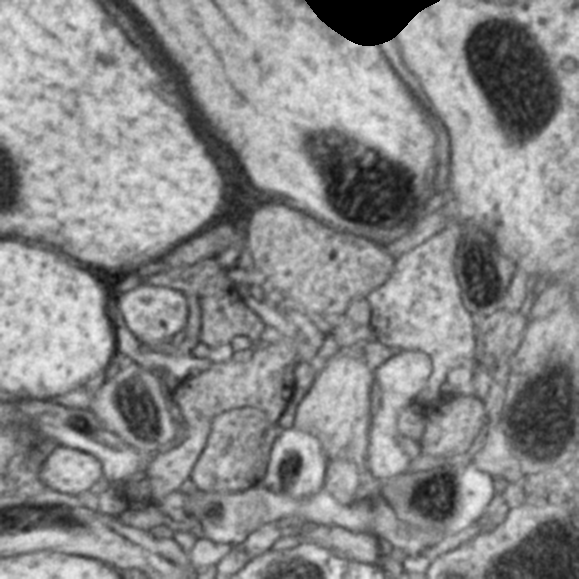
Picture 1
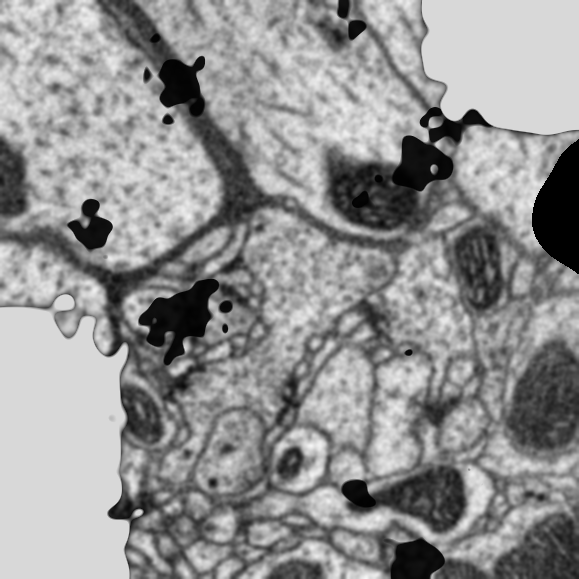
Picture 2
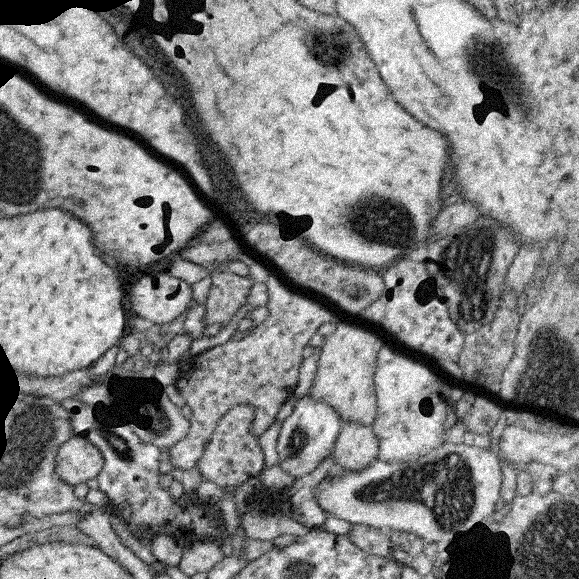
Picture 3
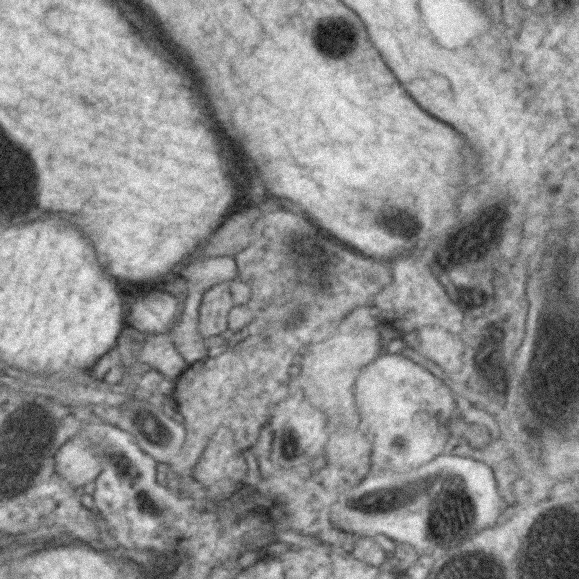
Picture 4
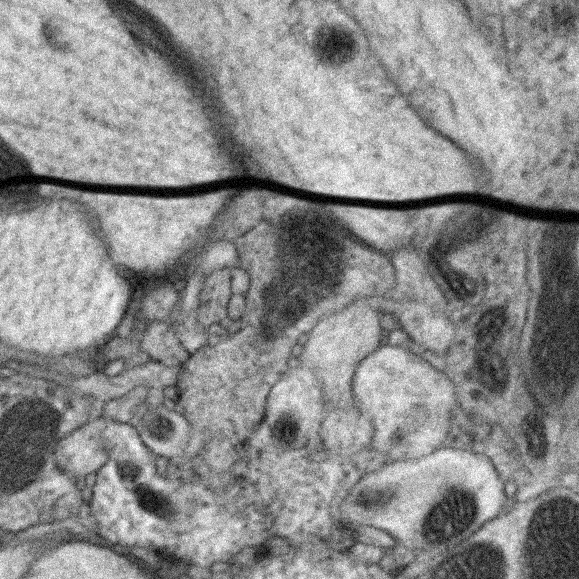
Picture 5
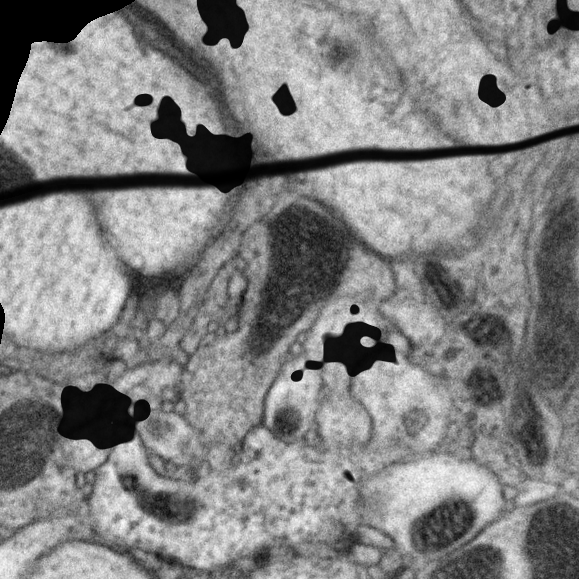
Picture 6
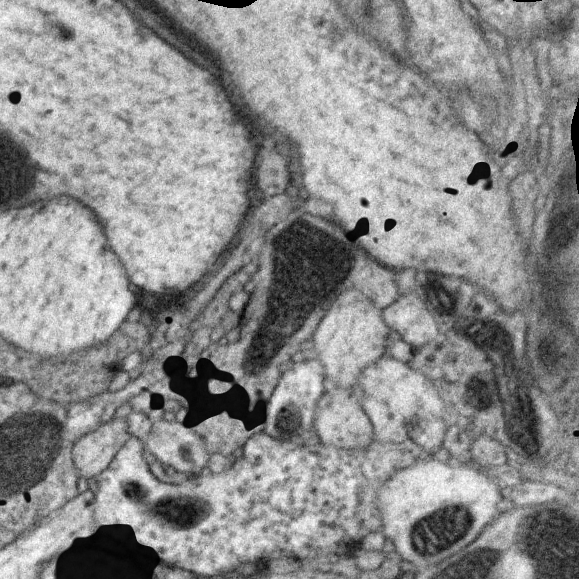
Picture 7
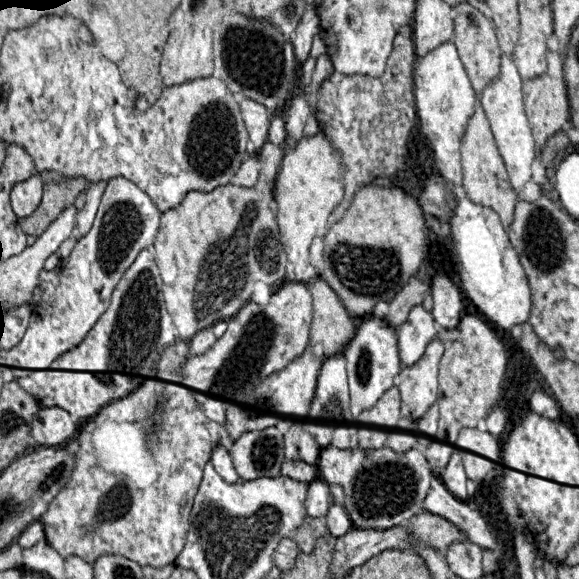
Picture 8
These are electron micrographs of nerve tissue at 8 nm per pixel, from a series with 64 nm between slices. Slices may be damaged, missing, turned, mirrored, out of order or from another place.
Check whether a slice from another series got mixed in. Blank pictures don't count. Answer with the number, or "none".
8

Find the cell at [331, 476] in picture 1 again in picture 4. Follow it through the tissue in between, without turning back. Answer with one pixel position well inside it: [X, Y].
[346, 447]

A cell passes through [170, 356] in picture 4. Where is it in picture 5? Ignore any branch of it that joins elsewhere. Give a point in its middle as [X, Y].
[161, 342]

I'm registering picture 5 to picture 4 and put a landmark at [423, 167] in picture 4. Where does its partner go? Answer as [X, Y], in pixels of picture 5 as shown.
[423, 182]

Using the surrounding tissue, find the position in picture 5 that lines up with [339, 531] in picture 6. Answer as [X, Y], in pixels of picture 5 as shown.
[340, 531]

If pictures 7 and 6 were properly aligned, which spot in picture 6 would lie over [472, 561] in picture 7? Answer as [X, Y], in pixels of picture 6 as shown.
[472, 559]

